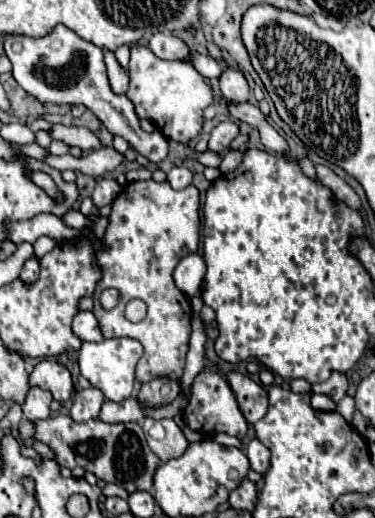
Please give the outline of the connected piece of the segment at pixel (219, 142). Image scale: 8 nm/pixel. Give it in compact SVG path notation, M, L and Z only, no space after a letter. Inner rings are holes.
M223 121L219 123L213 131L211 131L211 139L209 139L209 151L215 151L215 153L223 153L231 141L239 135L239 125L235 121Z

